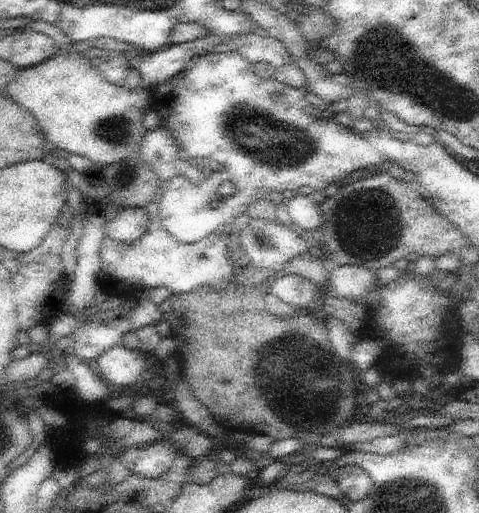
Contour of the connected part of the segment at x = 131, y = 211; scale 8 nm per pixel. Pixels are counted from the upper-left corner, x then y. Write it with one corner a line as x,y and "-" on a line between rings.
122,208
108,223
106,236
124,243
135,244
148,229
146,208

